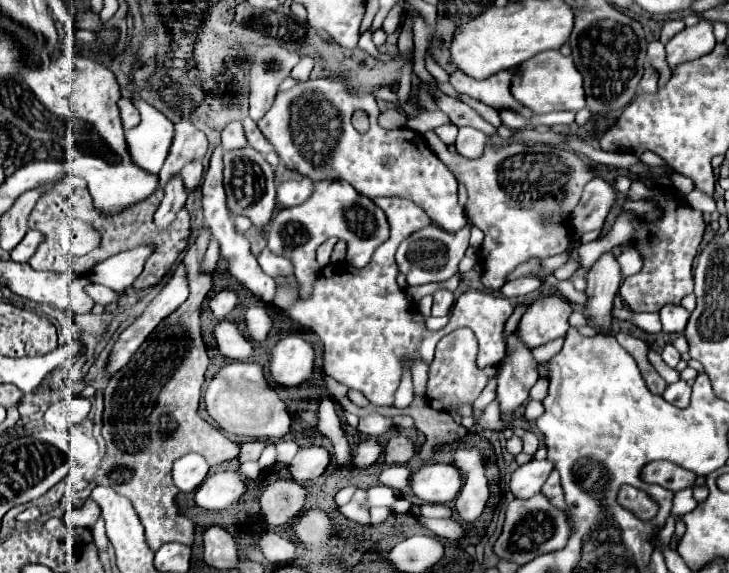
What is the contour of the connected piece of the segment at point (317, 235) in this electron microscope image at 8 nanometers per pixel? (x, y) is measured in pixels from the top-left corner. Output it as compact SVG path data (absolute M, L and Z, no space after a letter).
M319 181L311 199L297 207L281 209L267 229L267 247L271 253L293 261L301 299L307 299L313 291L313 281L317 279L315 251L329 237L347 239L349 263L353 261L355 267L365 267L375 249L389 239L389 223L385 213L371 199L359 195L347 181Z

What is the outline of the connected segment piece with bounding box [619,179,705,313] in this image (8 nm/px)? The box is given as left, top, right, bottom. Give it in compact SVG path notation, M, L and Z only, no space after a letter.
M635 179L629 189L629 199L655 203L663 217L657 223L649 223L641 217L635 219L635 235L629 245L635 245L643 257L643 269L627 277L619 288L619 295L627 307L635 313L657 313L667 303L679 303L685 295L693 293L693 259L699 251L699 243L705 231L703 213L675 201L673 193L657 187L647 187L643 181Z

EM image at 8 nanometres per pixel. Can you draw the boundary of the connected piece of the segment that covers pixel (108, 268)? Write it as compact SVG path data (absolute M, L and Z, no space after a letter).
M135 247L129 251L121 251L117 255L111 255L105 261L99 261L91 269L89 279L113 291L125 291L141 275L147 255L151 255L151 247Z

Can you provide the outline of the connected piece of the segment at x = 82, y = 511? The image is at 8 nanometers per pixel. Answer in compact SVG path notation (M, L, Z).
M87 499L83 505L69 509L69 513L63 515L63 521L69 529L93 529L99 515L101 515L99 505L91 503L91 499Z

